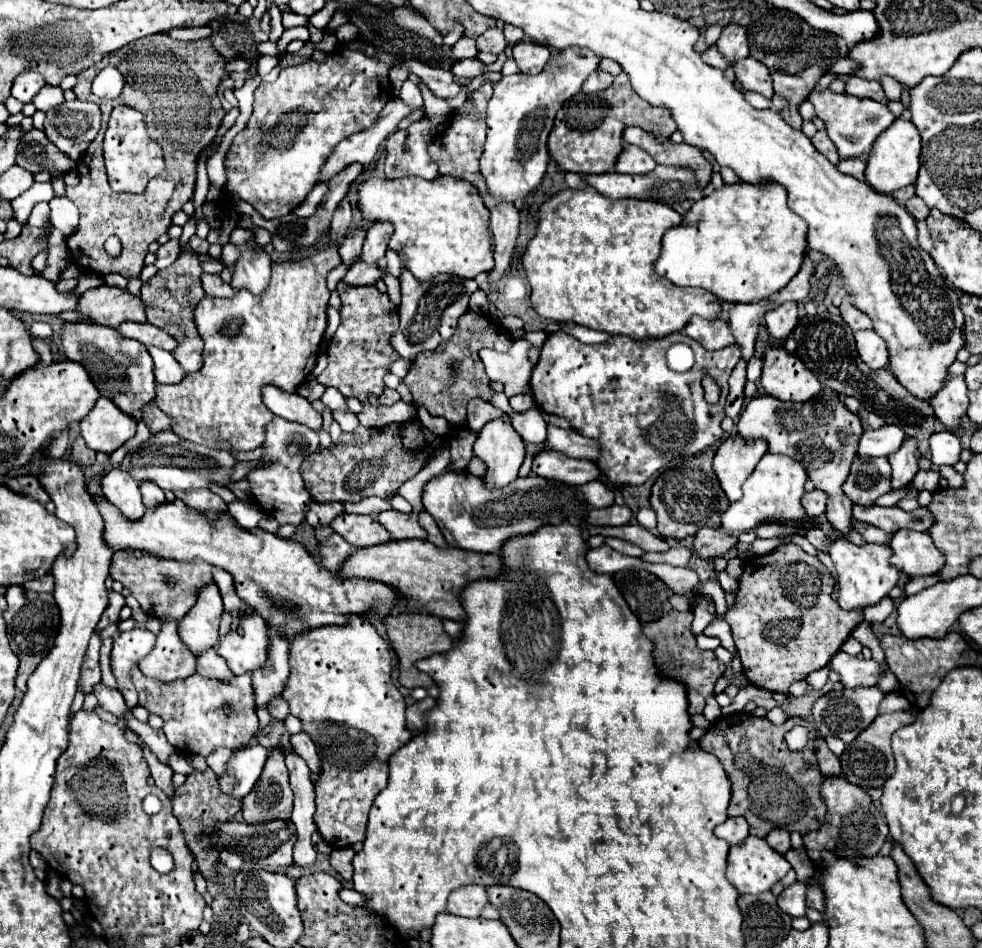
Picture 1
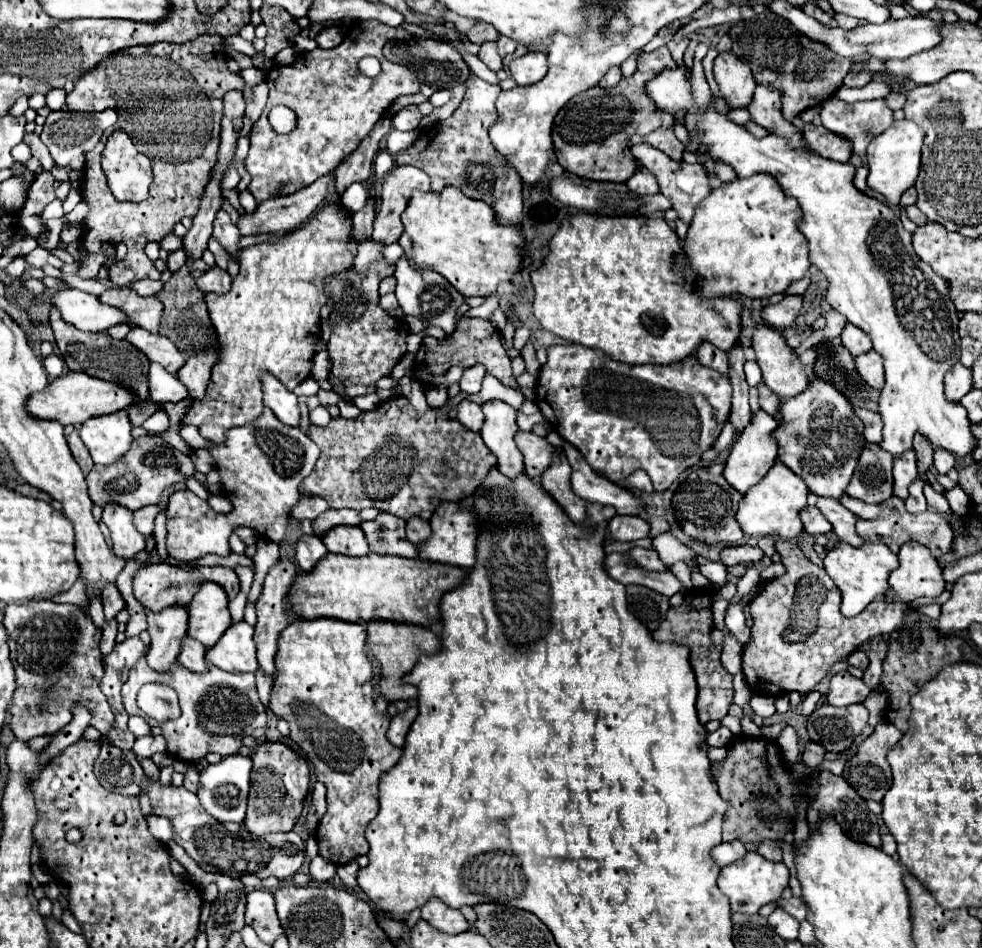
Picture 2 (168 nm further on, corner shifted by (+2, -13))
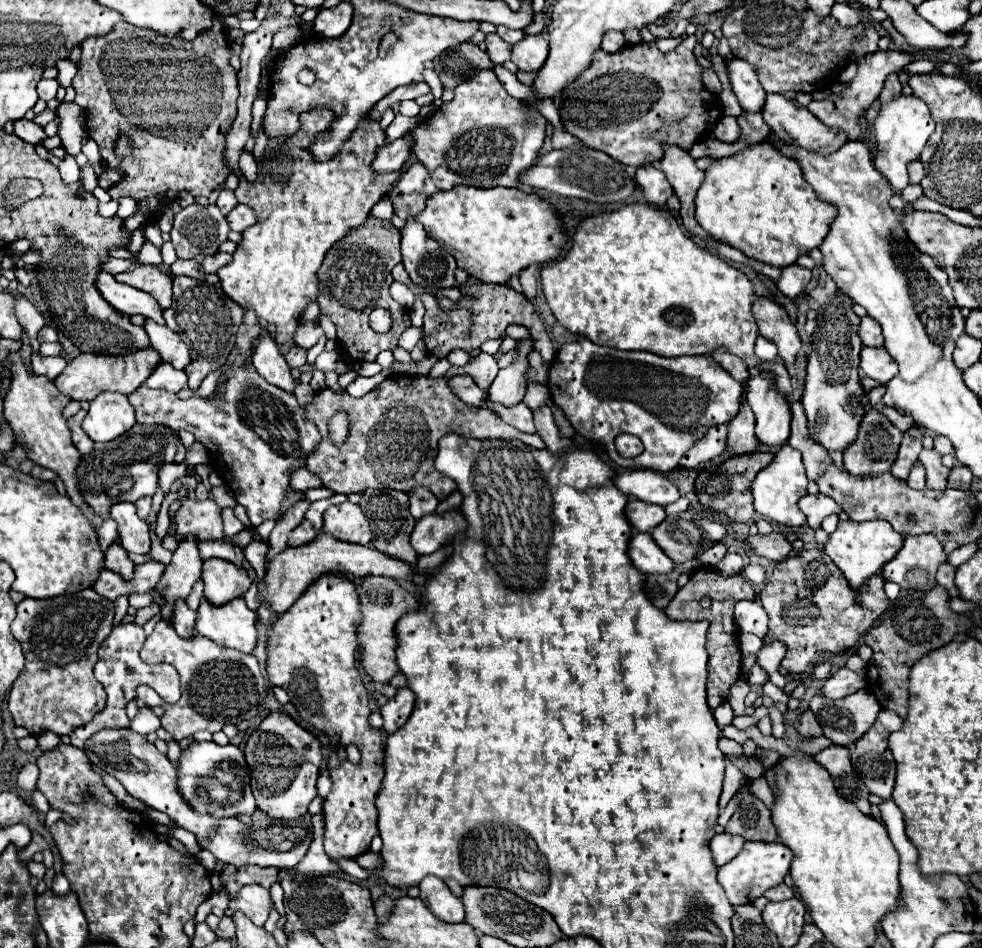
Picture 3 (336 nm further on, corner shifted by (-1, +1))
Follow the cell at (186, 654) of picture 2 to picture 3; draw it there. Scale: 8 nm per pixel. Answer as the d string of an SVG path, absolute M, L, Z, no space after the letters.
M176 604L176 616L172 620L172 626L178 632L178 636L182 638L196 636L194 624L196 624L196 612L190 610L186 604Z

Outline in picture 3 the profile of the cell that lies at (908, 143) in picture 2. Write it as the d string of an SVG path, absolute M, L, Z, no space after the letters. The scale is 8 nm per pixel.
M898 96L892 104L886 104L874 120L876 136L876 158L874 166L888 178L894 190L904 190L908 186L908 164L920 156L930 134L934 132L934 120L930 118L928 106L914 96Z

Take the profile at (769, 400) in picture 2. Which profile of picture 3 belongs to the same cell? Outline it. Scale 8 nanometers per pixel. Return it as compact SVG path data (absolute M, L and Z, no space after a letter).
M626 204L614 212L584 218L574 232L572 248L568 254L542 268L542 292L556 320L570 332L588 336L594 344L618 350L646 350L658 356L684 356L684 354L710 354L714 348L724 346L750 368L758 366L760 372L772 374L776 390L784 396L792 412L792 432L788 444L800 450L808 480L816 482L826 464L834 464L830 454L816 444L806 430L802 404L794 398L794 388L784 364L778 360L762 360L754 354L758 326L752 316L752 284L740 270L728 266L718 256L700 248L678 226L678 220L668 208L650 204Z

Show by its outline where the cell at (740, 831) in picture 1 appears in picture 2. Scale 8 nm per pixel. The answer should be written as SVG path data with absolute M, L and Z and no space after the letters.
M739 840L719 844L719 846L715 846L715 848L711 850L711 858L717 862L717 866L719 866L719 868L729 866L729 864L733 864L733 862L741 860L745 854L747 854L747 850L745 850L743 842L739 842Z

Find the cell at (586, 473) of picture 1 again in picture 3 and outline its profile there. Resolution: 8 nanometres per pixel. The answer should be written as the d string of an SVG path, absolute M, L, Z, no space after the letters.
M624 470L614 476L614 486L620 488L626 496L638 498L648 504L666 506L680 498L678 488L672 484L668 476L660 476L658 472L644 470Z

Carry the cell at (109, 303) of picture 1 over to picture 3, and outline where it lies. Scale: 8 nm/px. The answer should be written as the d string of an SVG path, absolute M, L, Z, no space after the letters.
M134 266L132 270L116 274L114 278L122 284L148 292L158 300L160 308L170 308L172 304L172 278L154 266Z

